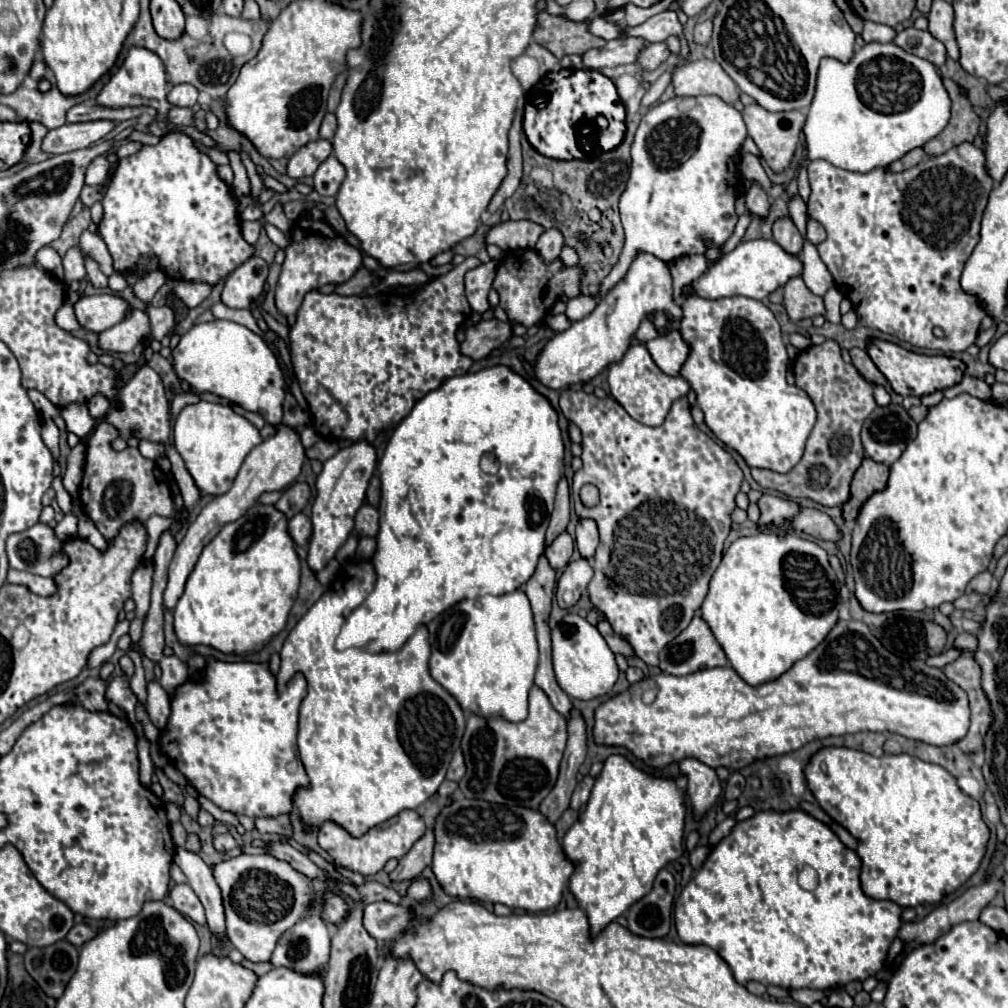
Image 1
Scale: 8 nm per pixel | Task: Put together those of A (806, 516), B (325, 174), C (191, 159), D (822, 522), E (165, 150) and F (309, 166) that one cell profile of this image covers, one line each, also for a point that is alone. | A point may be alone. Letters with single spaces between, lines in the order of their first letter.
A D
B
C E
F

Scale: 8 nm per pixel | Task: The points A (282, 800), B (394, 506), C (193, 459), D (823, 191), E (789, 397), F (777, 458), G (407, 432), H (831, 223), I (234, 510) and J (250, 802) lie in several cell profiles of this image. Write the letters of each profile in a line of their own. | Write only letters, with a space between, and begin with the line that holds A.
A J
B G
C
D H
E F
I

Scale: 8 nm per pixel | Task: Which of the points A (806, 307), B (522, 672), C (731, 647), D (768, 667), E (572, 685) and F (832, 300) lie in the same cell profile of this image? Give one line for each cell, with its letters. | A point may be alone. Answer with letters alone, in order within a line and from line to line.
A
B
C D
E
F

